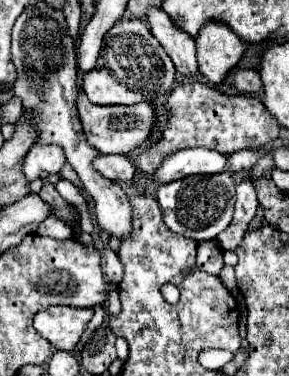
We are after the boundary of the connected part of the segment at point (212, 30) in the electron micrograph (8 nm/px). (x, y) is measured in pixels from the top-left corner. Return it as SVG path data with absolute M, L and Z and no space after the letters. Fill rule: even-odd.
M207 20L197 36L199 72L213 84L221 84L225 74L241 60L245 52L243 40L223 26L223 22Z

